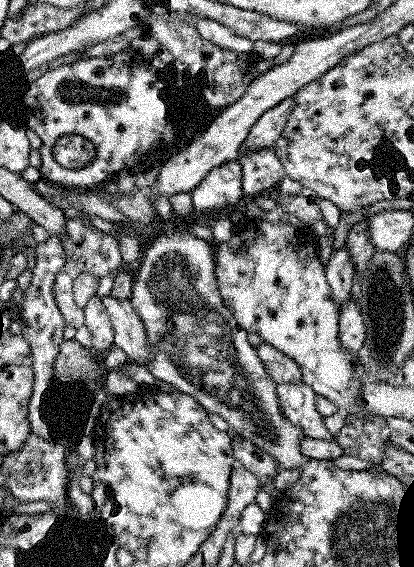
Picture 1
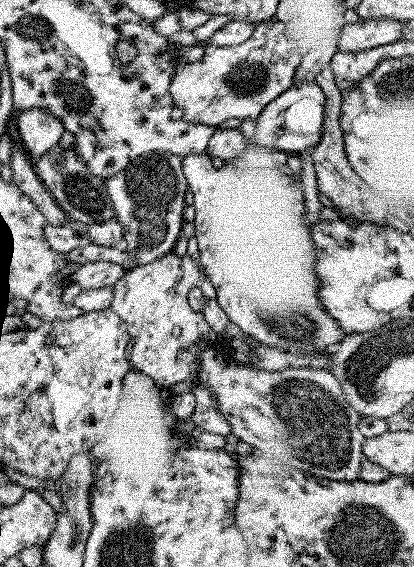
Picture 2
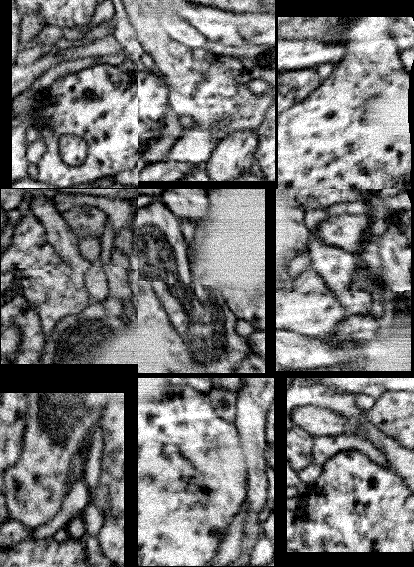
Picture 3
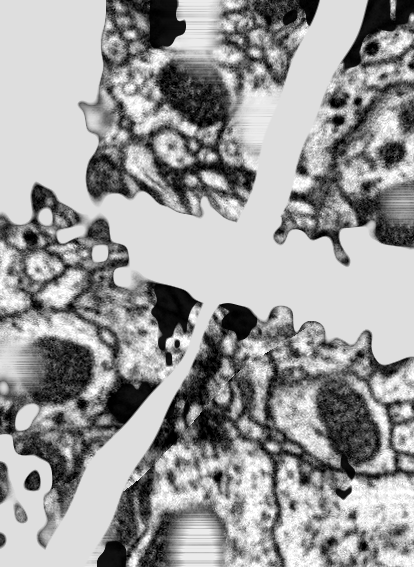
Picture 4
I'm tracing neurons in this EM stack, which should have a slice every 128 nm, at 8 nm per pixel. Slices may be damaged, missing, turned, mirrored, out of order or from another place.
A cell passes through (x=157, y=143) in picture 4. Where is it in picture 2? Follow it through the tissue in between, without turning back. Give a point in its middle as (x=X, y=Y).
(x=222, y=144)

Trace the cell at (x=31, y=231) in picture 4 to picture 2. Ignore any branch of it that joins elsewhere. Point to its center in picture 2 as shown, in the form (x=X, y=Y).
(x=62, y=239)

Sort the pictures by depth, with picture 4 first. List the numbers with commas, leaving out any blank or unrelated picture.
4, 2, 1, 3

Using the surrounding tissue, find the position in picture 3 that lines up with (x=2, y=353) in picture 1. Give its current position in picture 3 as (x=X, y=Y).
(x=9, y=328)

